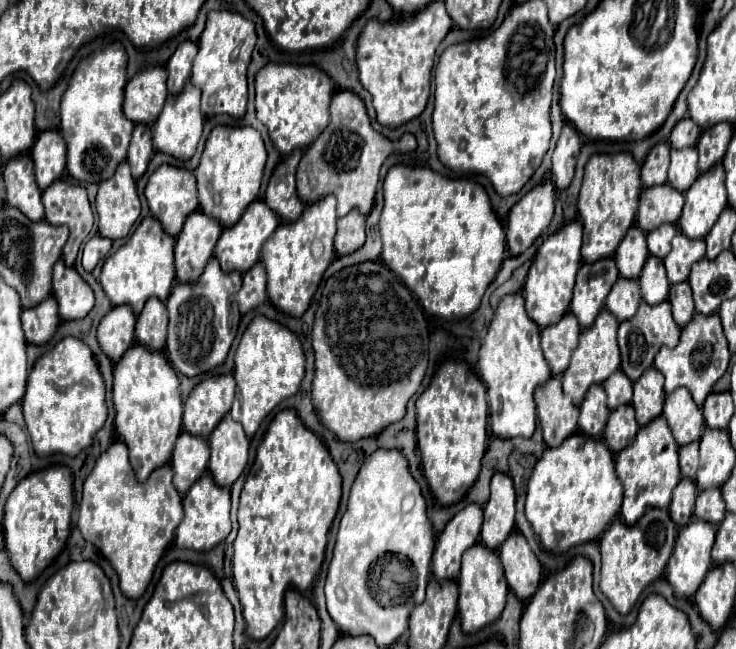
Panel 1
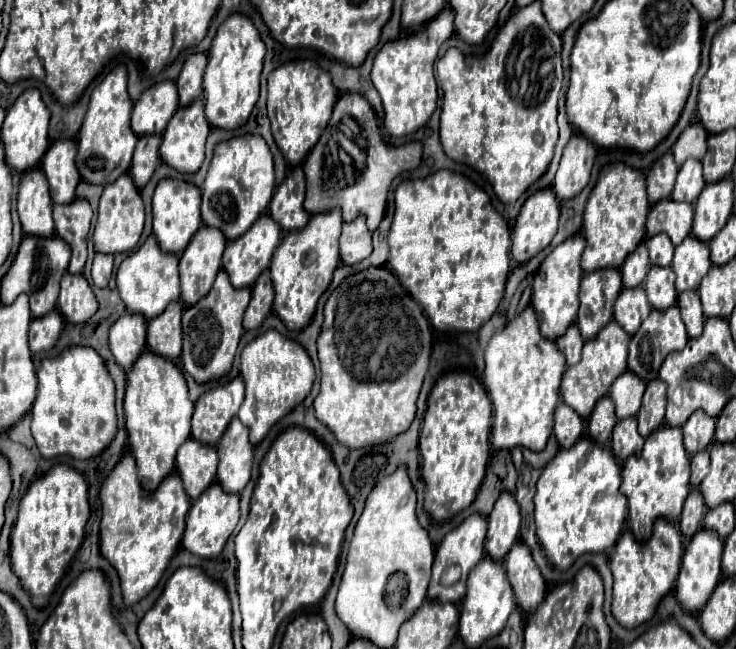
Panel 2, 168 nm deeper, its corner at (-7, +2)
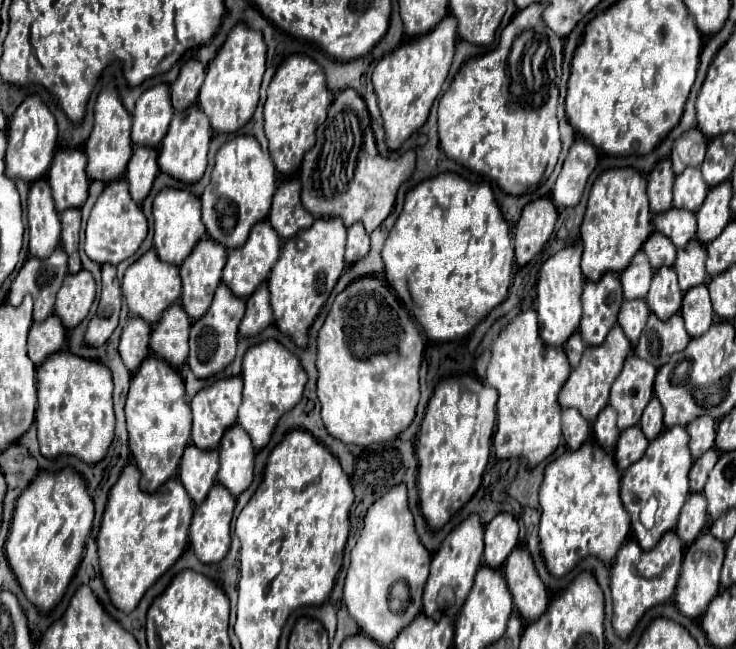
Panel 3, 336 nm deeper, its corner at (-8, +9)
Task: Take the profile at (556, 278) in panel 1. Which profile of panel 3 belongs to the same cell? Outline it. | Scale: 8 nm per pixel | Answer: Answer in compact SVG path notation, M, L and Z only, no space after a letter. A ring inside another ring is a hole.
M569 245L551 255L539 271L537 281L537 315L539 315L539 337L547 347L563 347L565 339L573 335L581 319L581 293L585 277L581 275L581 245Z

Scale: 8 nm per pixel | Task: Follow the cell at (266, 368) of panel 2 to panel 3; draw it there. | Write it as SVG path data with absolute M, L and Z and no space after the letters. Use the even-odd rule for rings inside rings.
M269 339L251 347L245 353L241 379L245 387L243 387L243 403L239 407L237 425L249 433L249 437L253 439L255 451L259 451L269 443L281 415L293 409L301 401L307 375L293 353L289 353L281 343Z

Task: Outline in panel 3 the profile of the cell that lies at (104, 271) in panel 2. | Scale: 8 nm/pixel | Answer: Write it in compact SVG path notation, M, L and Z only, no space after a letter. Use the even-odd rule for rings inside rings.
M103 265L103 289L101 289L101 301L99 307L93 315L93 319L87 325L87 331L83 335L83 345L85 347L99 347L103 345L113 331L119 325L119 313L121 313L121 283L115 277L115 267L113 265Z

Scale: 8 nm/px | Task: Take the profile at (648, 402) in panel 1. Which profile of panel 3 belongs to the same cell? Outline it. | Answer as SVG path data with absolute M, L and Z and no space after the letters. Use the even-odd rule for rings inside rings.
M653 397L649 401L649 405L645 407L645 411L643 411L641 431L645 433L645 437L649 441L653 441L663 431L663 407L661 407L661 403L659 403L657 397Z

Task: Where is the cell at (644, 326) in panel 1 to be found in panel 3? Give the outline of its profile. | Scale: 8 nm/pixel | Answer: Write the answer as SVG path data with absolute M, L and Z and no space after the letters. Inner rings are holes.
M651 315L635 347L635 355L653 363L655 367L661 367L669 361L673 353L683 351L689 341L691 337L683 327L681 315L673 315L667 321Z

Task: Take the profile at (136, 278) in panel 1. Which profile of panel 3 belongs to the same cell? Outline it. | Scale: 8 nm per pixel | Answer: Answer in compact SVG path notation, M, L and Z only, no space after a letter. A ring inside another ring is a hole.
M151 249L147 251L139 261L135 261L125 277L123 277L123 299L131 311L133 317L141 317L145 319L147 323L155 325L159 323L163 311L167 307L171 307L173 303L179 301L179 295L181 295L181 279L179 279L179 267L177 265L169 265L165 261L161 261L157 257L157 253Z

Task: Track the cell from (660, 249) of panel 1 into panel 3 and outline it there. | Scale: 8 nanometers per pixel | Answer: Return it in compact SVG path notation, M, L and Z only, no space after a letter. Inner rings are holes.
M659 231L651 233L643 245L643 251L655 271L661 267L673 267L677 255L677 247L673 247L673 243L669 243L669 237L661 235Z

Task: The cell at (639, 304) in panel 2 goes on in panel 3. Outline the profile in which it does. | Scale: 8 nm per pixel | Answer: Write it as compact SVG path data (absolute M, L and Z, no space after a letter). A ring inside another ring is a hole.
M633 299L633 301L623 301L621 311L619 311L619 327L623 329L625 337L631 343L631 349L635 349L637 339L647 323L647 317L651 315L647 303L643 299Z

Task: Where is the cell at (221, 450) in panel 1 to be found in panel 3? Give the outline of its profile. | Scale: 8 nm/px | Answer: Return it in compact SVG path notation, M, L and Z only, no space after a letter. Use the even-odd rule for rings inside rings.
M233 425L221 439L219 455L221 455L221 467L217 473L217 481L233 497L239 497L245 489L249 489L253 481L255 449L251 445L249 435L245 435L241 427Z

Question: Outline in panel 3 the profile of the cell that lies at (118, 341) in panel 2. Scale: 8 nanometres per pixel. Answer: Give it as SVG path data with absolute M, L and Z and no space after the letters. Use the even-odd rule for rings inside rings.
M131 317L121 333L119 353L131 373L135 373L137 367L143 363L143 359L149 355L149 335L151 325L139 317Z

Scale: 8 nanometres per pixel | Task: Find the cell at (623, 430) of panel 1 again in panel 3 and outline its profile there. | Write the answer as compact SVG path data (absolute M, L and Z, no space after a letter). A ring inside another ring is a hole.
M633 425L625 431L621 431L617 447L615 447L615 463L621 471L625 471L629 465L633 465L641 455L647 451L649 439L645 439L639 425Z

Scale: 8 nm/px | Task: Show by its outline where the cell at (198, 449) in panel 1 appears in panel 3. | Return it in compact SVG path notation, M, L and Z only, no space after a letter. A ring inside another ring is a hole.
M187 445L181 465L179 465L179 481L189 491L195 505L205 501L205 495L217 483L217 451L201 451L195 445Z

